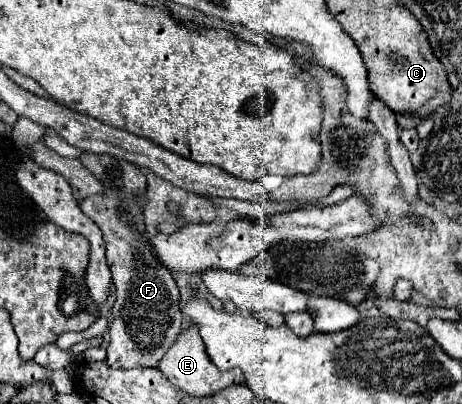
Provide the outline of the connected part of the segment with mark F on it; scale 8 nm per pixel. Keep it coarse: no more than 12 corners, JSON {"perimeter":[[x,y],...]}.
{"perimeter":[[78,160],[106,192],[82,212],[116,286],[112,368],[158,366],[182,332],[180,292],[144,234],[146,172]]}

